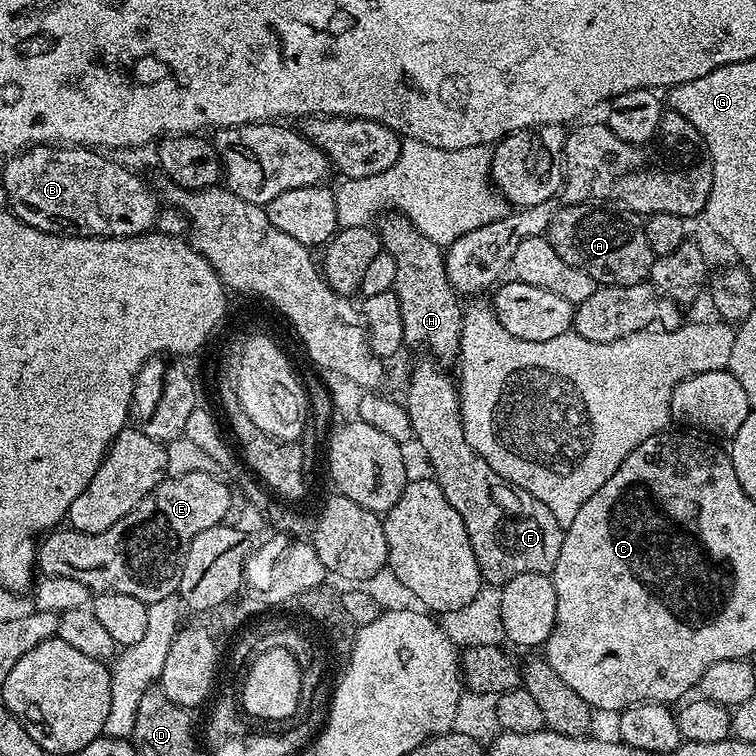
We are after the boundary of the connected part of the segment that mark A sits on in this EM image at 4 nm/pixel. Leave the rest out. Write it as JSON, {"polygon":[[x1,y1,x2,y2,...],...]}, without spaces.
{"polygon":[[604,202,565,203,563,207,553,211,546,235,550,246,570,266,586,270,600,286,643,284,651,277,654,257,637,213]]}

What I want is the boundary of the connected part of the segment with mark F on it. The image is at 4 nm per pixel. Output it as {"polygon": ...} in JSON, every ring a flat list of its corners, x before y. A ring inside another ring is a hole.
{"polygon":[[423,358,416,364,416,369,408,376,408,393,402,396,410,414,410,426,415,443,420,443,428,464,432,467,431,475,436,485,446,494,446,502,458,510,462,522,466,526,466,534,470,538,470,546,474,550,474,558,480,567,480,578,485,585,503,586,510,578,518,578,518,574,534,574,535,572,551,573,552,567,558,562,558,554,562,550,564,529,558,518,550,514,546,502,538,502,534,494,521,488,513,488,507,484,494,469,488,465,466,442,466,434,462,426,460,413,460,394,458,384,438,367,437,361]]}

